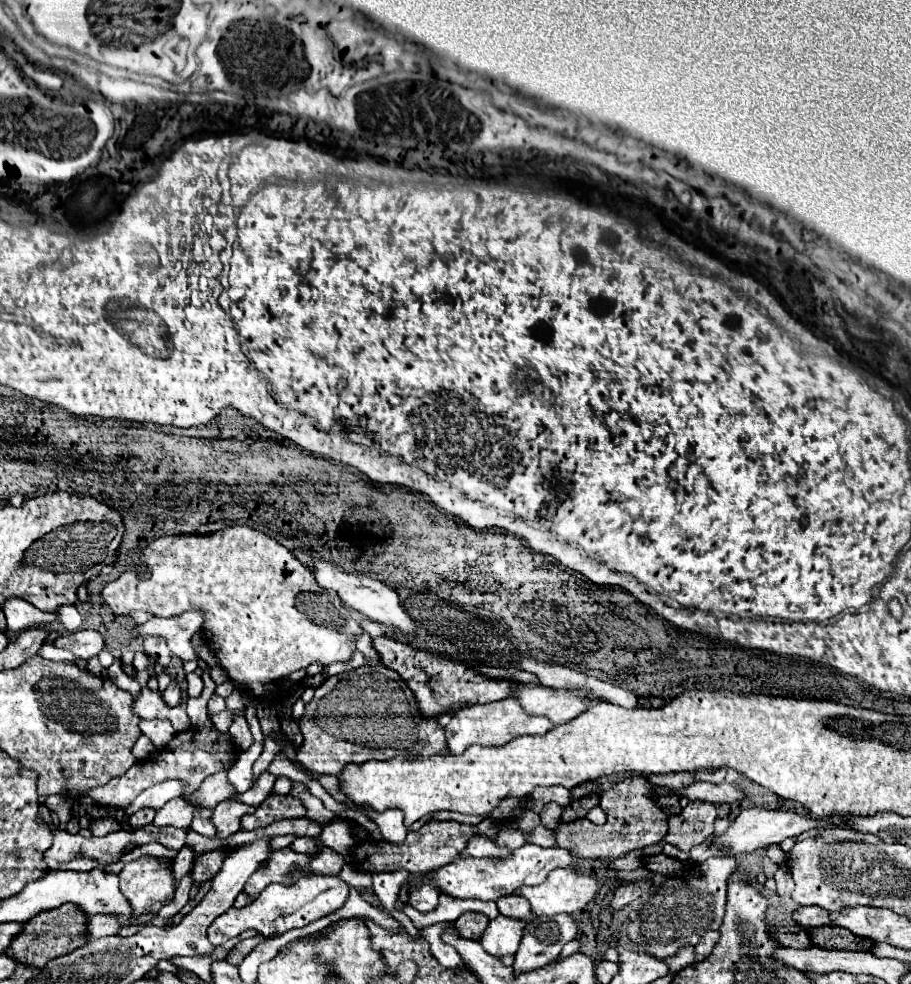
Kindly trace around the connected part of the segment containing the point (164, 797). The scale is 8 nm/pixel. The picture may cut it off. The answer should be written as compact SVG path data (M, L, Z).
M163 781L159 785L153 785L151 789L145 789L141 795L135 797L135 801L131 805L125 807L125 817L131 817L133 813L137 813L139 809L161 809L169 799L179 797L179 789L183 789L183 785L179 785L179 781Z

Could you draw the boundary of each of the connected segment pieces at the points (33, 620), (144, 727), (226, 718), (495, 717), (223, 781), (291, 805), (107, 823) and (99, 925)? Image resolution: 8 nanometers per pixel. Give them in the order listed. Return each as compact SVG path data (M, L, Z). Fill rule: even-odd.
M19 597L7 599L7 603L3 605L3 611L5 611L7 627L11 633L19 633L19 631L39 627L39 625L49 625L57 619L57 613L41 611L35 605L27 603L25 599L19 599Z
M141 719L139 727L141 727L141 733L147 735L157 749L163 749L171 741L171 737L175 735L171 723L163 721L163 719L149 719L149 721Z
M223 711L223 713L209 713L209 719L213 721L213 725L215 725L219 731L227 731L229 725L231 725L231 715L229 715L229 711Z
M507 697L501 701L485 703L485 705L469 705L455 711L451 723L445 727L447 731L447 745L451 753L463 753L471 745L485 745L485 747L499 747L509 743L513 737L521 735L543 735L555 725L547 717L529 715L515 697Z
M219 771L215 775L210 775L203 781L203 785L199 787L199 791L195 791L195 799L203 805L203 807L215 807L217 803L235 797L237 791L233 789L233 785L227 781L227 771Z
M271 793L255 813L245 815L241 821L241 829L259 829L267 827L279 819L301 819L305 817L303 801L291 795L275 795Z
M97 819L91 823L91 833L95 837L107 835L107 833L111 833L111 829L119 829L119 823L115 819Z
M99 915L99 917L89 917L87 927L89 927L87 941L91 943L91 941L97 941L97 939L101 939L105 935L115 935L117 929L119 929L119 923L113 917Z

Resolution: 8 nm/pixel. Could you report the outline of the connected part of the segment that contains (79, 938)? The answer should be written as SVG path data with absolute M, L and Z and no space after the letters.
M73 903L61 905L55 911L45 911L45 913L37 915L37 917L33 917L29 923L25 923L25 931L19 933L11 941L5 955L11 957L17 963L23 961L23 965L43 967L47 961L51 961L51 959L55 959L55 957L59 957L63 953L73 951L75 947L79 947L85 941L83 939L85 923L87 923L87 915L83 915L83 911L79 911L79 907L73 905Z

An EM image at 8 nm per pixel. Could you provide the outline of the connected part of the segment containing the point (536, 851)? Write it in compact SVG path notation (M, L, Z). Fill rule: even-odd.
M523 845L519 849L515 849L509 857L505 859L475 859L475 857L459 857L455 859L453 863L437 869L437 871L431 871L429 875L411 875L415 877L415 883L411 885L411 889L415 889L419 883L433 883L441 893L447 893L451 897L459 897L459 899L481 899L481 901L497 901L499 897L503 895L509 895L513 891L517 891L519 887L523 885L539 885L547 879L547 875L557 869L557 867L569 867L573 863L571 859L571 853L567 849L561 849L561 847L537 847L537 845Z

